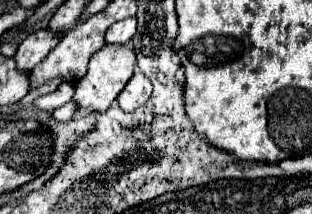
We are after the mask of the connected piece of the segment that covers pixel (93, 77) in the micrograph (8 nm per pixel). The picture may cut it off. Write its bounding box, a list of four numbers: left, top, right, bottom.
[72,44,136,112]

